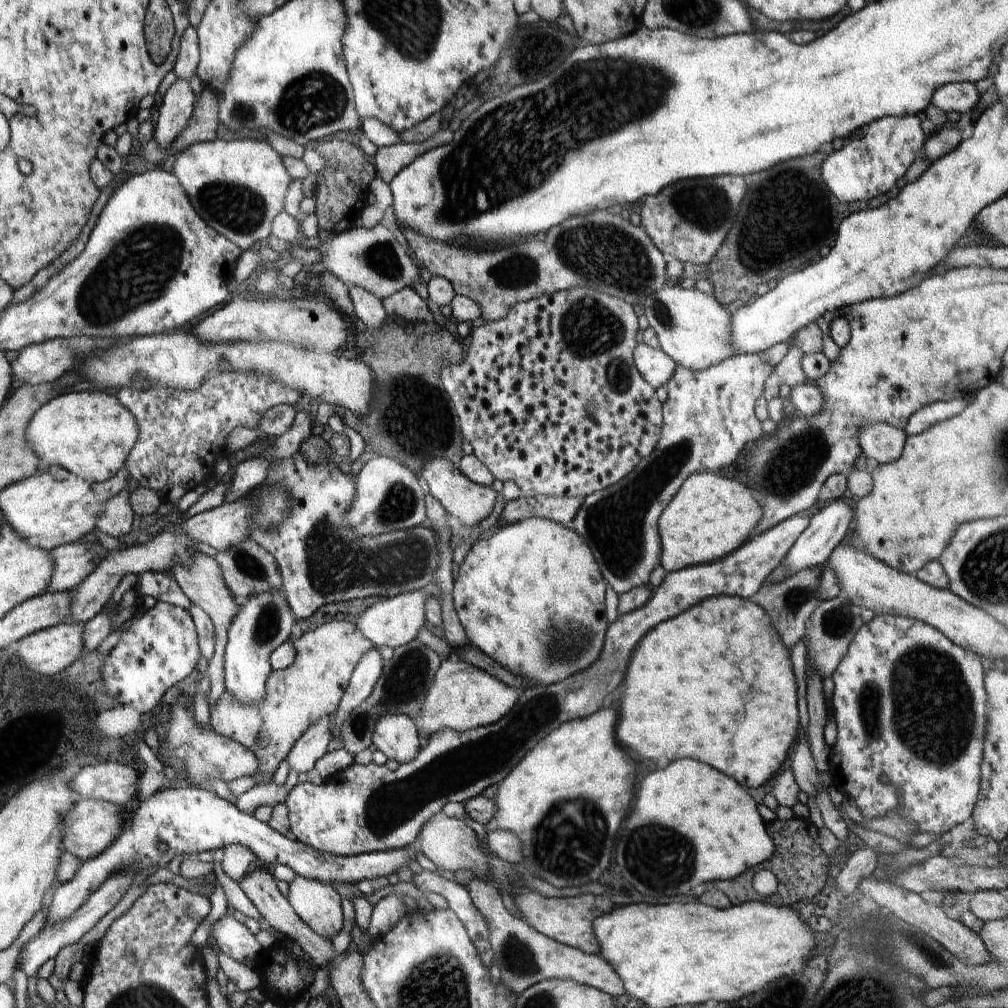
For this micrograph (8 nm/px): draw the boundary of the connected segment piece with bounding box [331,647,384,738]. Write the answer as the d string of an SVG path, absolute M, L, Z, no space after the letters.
M376 647L370 649L353 670L346 692L342 695L335 710L336 718L334 731L331 732L332 738L339 737L343 722L373 693L376 681L381 677L384 661L376 649Z

